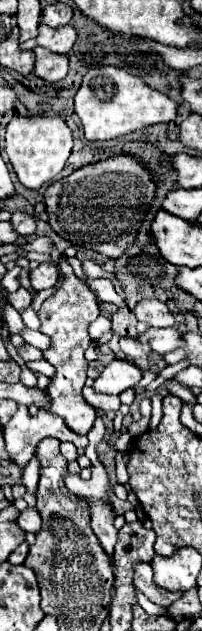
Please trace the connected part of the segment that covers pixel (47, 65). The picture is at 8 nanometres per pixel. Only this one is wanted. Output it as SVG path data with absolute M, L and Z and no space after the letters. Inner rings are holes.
M36 47L34 53L36 53L34 73L40 79L44 79L48 83L56 83L56 81L62 81L66 77L66 73L68 73L68 57L66 55L50 53L44 47Z

